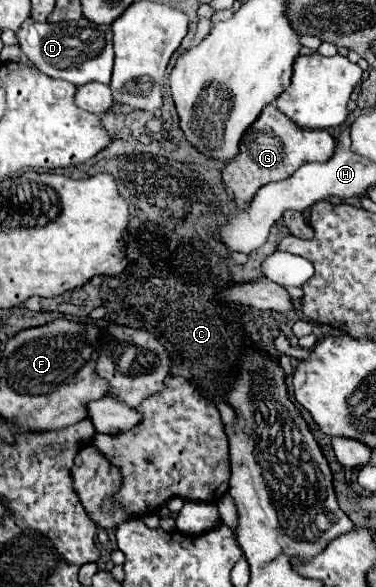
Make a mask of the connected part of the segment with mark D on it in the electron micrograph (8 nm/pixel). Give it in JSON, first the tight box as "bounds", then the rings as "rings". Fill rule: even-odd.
{"bounds":[17,18,113,86],"rings":[[[79,18],[73,22],[61,24],[39,24],[33,20],[25,20],[17,30],[19,46],[23,54],[47,76],[61,78],[73,82],[75,86],[87,82],[109,84],[113,70],[113,34],[109,26],[99,26],[89,22],[87,18]]]}

